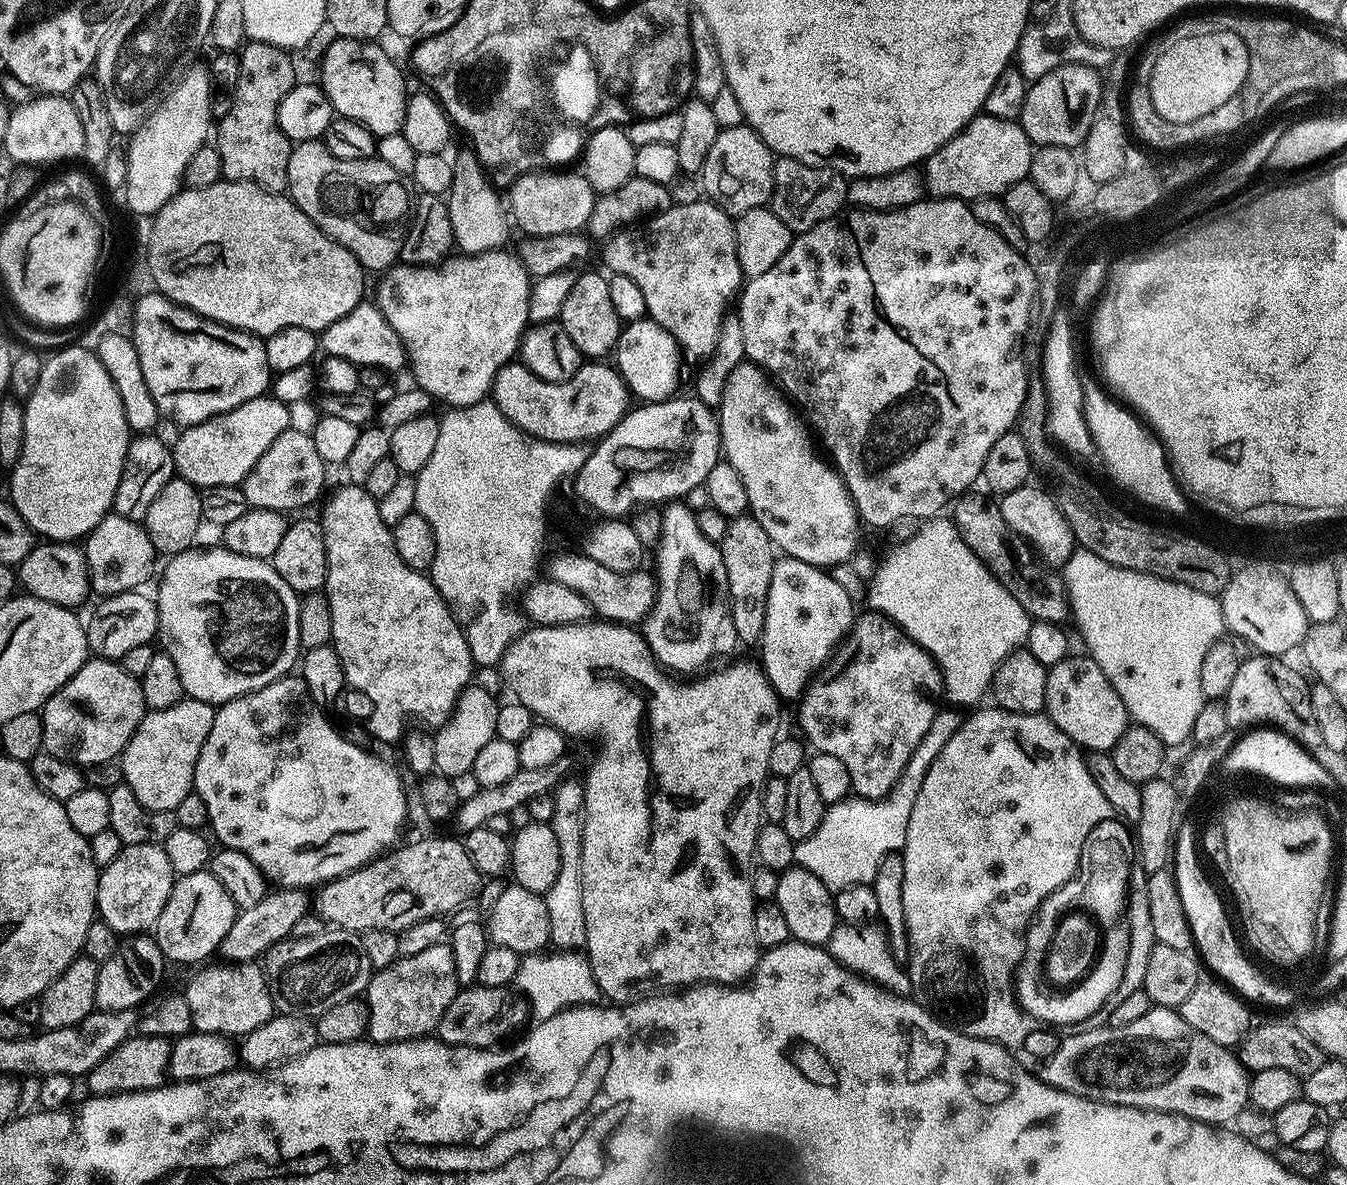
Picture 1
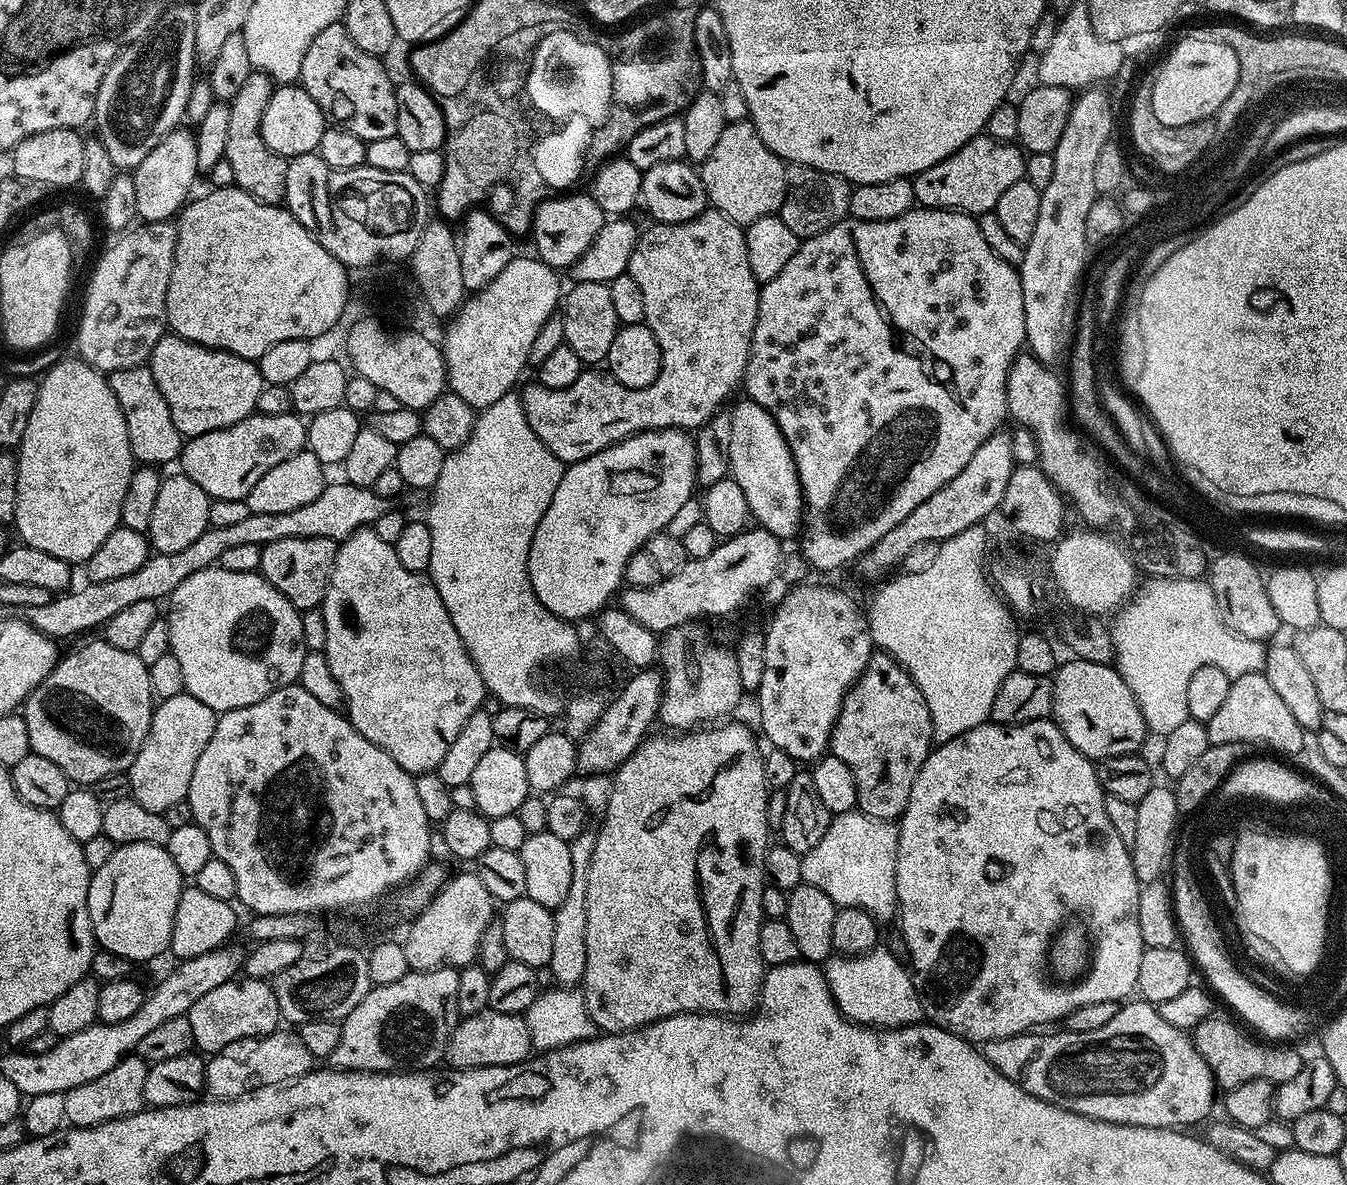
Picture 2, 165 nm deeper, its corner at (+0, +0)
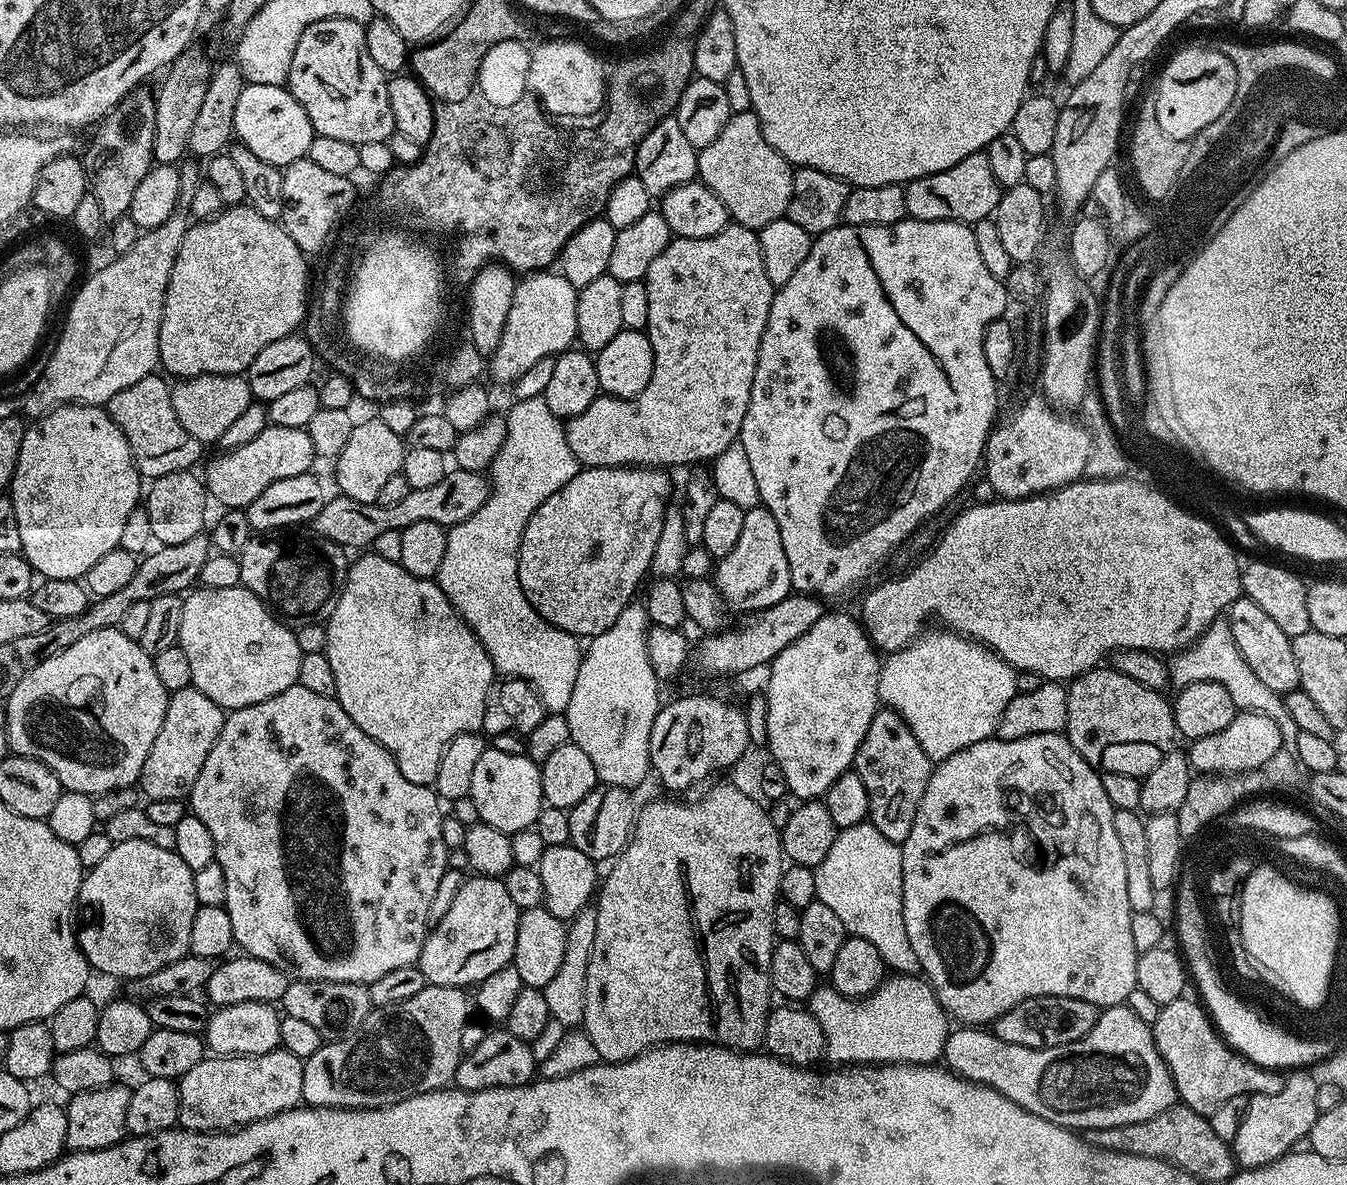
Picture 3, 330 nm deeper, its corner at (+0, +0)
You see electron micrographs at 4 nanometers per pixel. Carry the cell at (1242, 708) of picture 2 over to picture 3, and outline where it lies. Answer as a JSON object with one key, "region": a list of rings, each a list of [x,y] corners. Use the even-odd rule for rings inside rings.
{"region":[[[1237,711],[1234,722],[1218,730],[1218,734],[1209,734],[1206,738],[1198,738],[1187,745],[1186,755],[1189,764],[1200,774],[1235,774],[1262,768],[1263,763],[1282,751],[1282,734],[1278,734],[1278,726],[1274,718],[1266,718],[1266,714]]]}

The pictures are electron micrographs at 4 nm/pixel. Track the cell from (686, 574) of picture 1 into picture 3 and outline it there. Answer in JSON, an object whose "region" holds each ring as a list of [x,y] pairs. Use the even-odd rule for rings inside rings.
{"region":[[[684,696],[681,700],[672,700],[663,705],[658,712],[650,734],[650,758],[653,773],[658,774],[663,784],[671,793],[692,787],[718,770],[728,770],[737,762],[751,745],[750,732],[752,726],[747,722],[745,713],[727,704],[720,696]]]}

